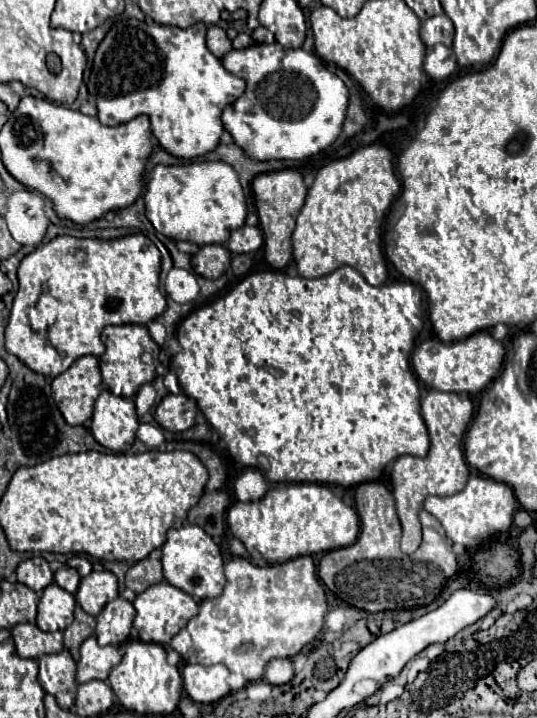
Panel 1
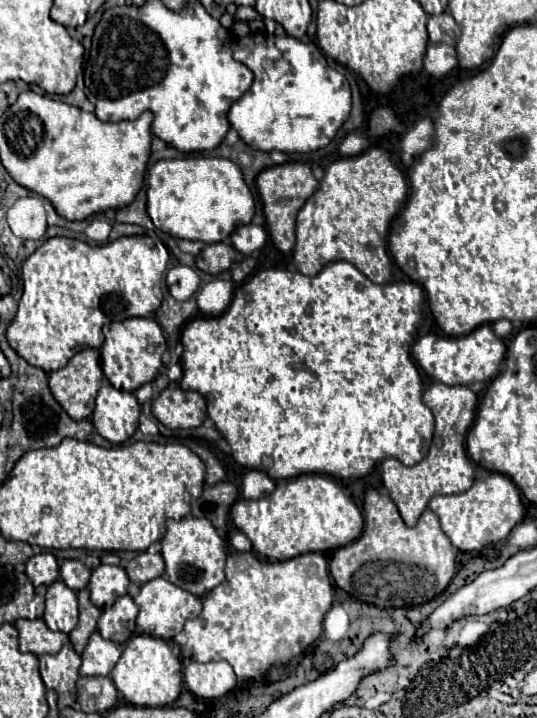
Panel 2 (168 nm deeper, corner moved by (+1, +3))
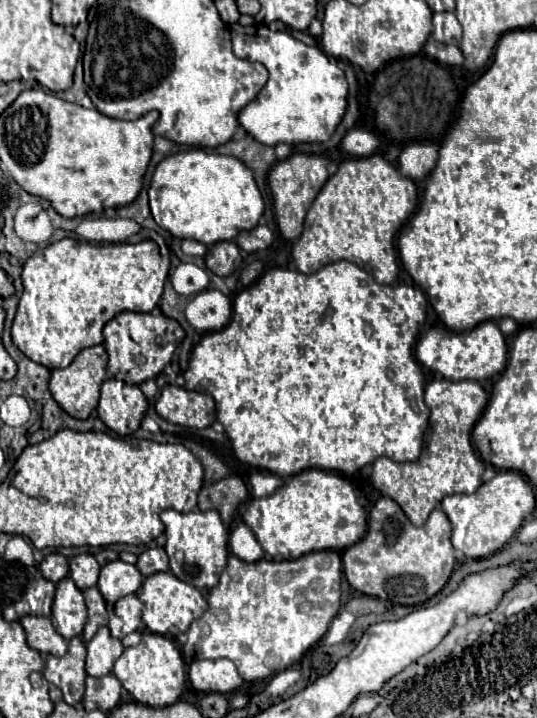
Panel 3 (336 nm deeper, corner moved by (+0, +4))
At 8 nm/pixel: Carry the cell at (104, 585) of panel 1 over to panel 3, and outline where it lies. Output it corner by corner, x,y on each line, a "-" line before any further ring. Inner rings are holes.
119,559
119,561
107,563
101,569
97,587
103,593
105,601
109,605
113,605
117,599
139,591
141,583
143,583
143,575
139,573
139,569
135,565
125,563
125,561

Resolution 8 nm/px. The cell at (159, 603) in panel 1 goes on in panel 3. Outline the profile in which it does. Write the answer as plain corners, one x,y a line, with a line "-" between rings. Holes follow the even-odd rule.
171,571
155,573
155,575
147,577
141,591
139,591
139,599
145,605
145,609
143,609
145,625
153,633
159,633
159,635
165,635
171,639
175,639
179,633
185,633
189,629
191,621
201,617
207,609
205,597
193,585
179,581

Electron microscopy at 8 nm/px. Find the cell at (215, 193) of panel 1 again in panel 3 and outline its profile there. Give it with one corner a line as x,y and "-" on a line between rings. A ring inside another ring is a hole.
193,149
165,157
149,187
149,205
157,225
179,239
195,239
205,245
231,241
243,229
253,229
265,211
263,197
251,169
231,155

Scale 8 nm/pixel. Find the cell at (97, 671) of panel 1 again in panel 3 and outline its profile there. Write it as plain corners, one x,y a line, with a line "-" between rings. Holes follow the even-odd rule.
99,627
87,645
87,673
91,677
103,677
113,671
113,663
123,653
119,639
111,637
109,627

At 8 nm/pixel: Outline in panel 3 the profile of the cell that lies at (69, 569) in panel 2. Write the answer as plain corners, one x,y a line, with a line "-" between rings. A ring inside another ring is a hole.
81,553
81,555
77,555
77,557
71,561
71,567
69,567
71,579
75,581
75,585
77,585
81,591
97,585
99,569
101,569
101,565
97,563
97,559
95,559
91,553

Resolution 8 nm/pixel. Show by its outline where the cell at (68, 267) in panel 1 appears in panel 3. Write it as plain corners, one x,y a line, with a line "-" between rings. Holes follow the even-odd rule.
61,239
47,245
41,253
35,253
23,265
23,295
19,299
17,315
11,327
13,343
35,363
57,369
67,367
75,355
91,345
103,343
103,327
115,315
123,311
149,313
163,295
163,285
170,273
170,249
162,244
162,250
153,240
141,243
89,243
81,239

